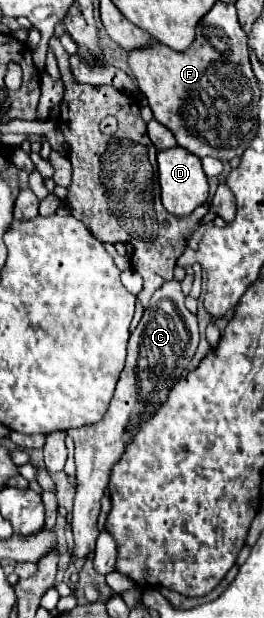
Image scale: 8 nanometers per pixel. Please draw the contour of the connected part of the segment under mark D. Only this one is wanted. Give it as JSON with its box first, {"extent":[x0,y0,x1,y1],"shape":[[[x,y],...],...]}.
{"extent":[158,147,208,217],"shape":[[[182,147],[164,149],[158,153],[158,181],[162,187],[164,209],[176,217],[190,215],[196,207],[204,205],[208,199],[208,181],[202,171],[202,163],[196,155]]]}

